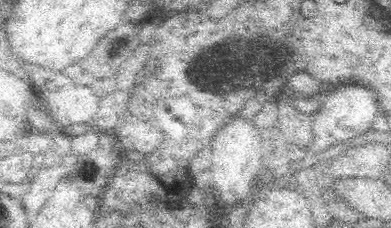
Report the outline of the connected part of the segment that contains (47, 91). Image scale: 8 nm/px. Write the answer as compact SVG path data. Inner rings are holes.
M45 74L45 86L41 90L41 100L49 106L51 114L65 126L91 122L95 110L99 108L99 96L85 86L75 86L63 74Z

